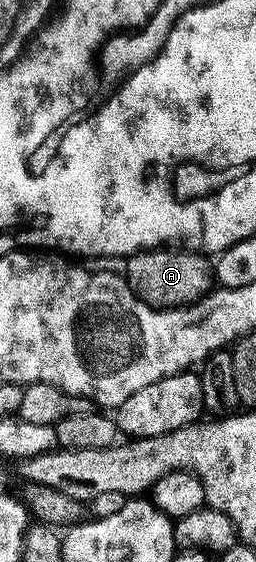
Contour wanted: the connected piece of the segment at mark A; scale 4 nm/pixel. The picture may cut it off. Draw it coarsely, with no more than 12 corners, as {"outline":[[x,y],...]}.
{"outline":[[146,249],[123,278],[147,306],[186,308],[215,271],[193,249]]}

